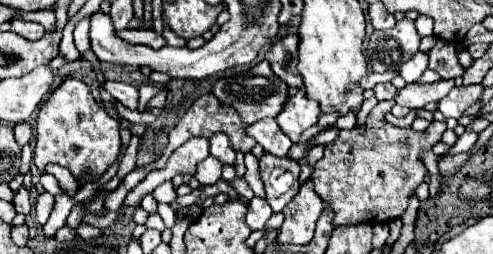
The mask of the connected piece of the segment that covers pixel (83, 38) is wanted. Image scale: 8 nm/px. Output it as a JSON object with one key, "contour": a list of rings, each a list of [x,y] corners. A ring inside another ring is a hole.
{"contour":[[[89,16],[82,19],[75,27],[73,38],[75,46],[81,54],[85,54],[87,50],[91,50],[89,39]]]}

